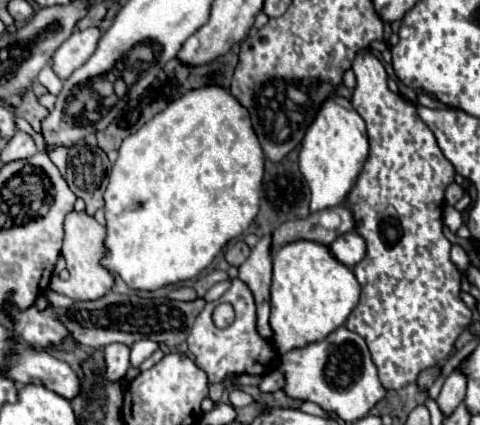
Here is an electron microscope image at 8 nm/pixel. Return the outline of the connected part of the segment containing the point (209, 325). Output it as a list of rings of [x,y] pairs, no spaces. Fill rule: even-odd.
[[[233,279],[231,287],[217,301],[211,301],[205,305],[205,309],[195,319],[195,325],[187,337],[187,343],[189,343],[189,351],[195,355],[195,363],[207,373],[209,381],[221,381],[229,375],[239,375],[239,373],[265,375],[273,371],[279,363],[279,355],[275,353],[271,343],[257,335],[253,295],[251,295],[251,289],[241,279]],[[223,301],[233,305],[235,321],[225,329],[217,329],[211,321],[211,311]]]

